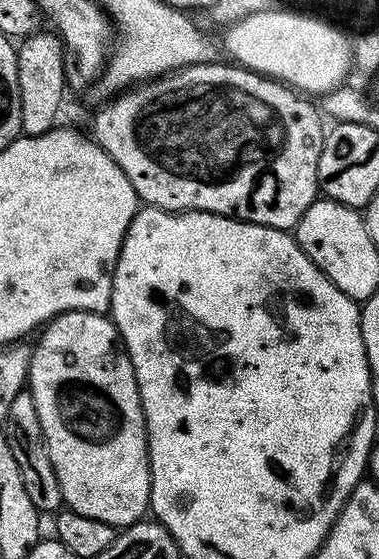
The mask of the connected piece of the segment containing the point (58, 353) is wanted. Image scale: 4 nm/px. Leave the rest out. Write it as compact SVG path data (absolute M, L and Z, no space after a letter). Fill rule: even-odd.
M72 309L68 313L60 314L49 322L41 333L42 338L39 339L38 346L36 344L33 346L30 355L28 391L32 399L36 399L36 415L40 415L40 427L44 431L48 455L52 459L52 467L60 483L65 508L76 511L80 515L88 515L88 519L100 519L100 523L108 523L115 527L134 525L143 520L150 509L150 448L146 442L146 420L142 410L140 391L130 356L126 354L126 347L122 343L122 336L118 334L118 328L109 316L85 309Z

